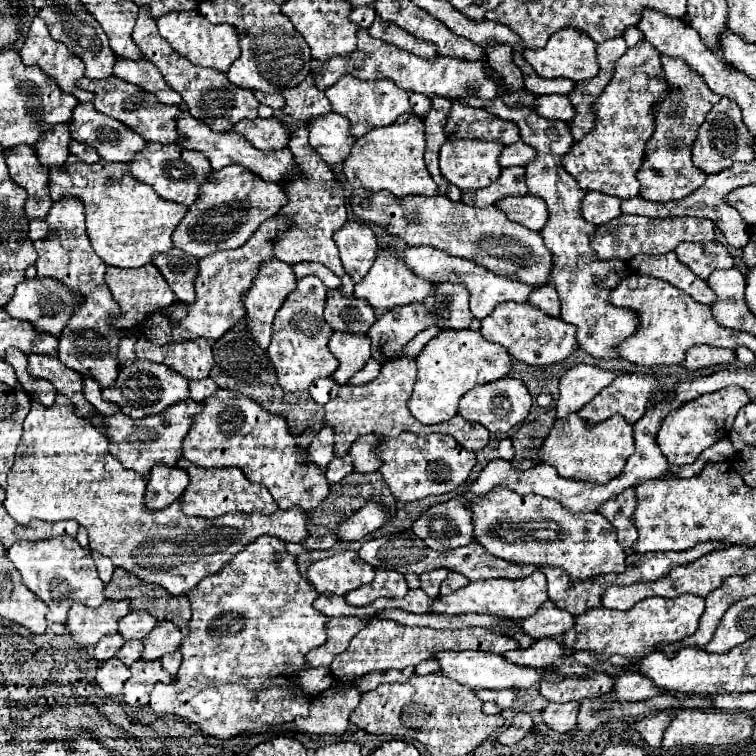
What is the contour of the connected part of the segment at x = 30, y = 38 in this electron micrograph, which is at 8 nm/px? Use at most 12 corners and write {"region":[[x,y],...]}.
{"region":[[32,20],[20,56],[40,66],[60,90],[80,102],[92,92],[76,86],[84,62]]}

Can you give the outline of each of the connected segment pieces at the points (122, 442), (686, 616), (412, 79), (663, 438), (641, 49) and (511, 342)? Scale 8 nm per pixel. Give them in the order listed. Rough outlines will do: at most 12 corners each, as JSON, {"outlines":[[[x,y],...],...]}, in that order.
{"outlines":[[[204,402],[172,404],[160,416],[104,418],[108,452],[148,474],[174,466]],[[704,598],[592,608],[564,634],[570,650],[628,660],[692,636]],[[358,30],[358,48],[326,64],[316,86],[340,76],[388,78],[406,92],[494,100],[486,60],[424,60]],[[728,386],[672,410],[656,434],[668,464],[728,436],[750,398]],[[646,40],[594,104],[562,160],[580,188],[640,194],[636,174],[668,92]],[[528,302],[482,320],[488,342],[536,366],[578,348],[576,328]]]}

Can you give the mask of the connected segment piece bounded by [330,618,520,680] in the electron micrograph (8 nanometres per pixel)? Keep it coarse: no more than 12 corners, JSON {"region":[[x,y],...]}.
{"region":[[374,618],[330,666],[338,680],[418,666],[446,650],[504,654],[492,628],[408,628]]}

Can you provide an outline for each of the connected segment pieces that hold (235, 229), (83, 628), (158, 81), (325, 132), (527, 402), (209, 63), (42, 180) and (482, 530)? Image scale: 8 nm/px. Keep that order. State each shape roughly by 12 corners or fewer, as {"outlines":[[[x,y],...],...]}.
{"outlines":[[[232,164],[172,234],[196,258],[240,248],[288,198]],[[130,600],[72,604],[68,630],[92,648],[130,612]],[[116,58],[114,76],[138,84],[164,104],[182,104],[146,60]],[[328,114],[308,124],[310,144],[328,162],[350,156],[350,120]],[[516,378],[478,384],[458,414],[492,434],[520,424],[532,406]],[[168,12],[160,36],[192,64],[226,72],[240,56],[230,24]],[[32,148],[6,154],[10,178],[26,192],[28,220],[46,220],[52,206],[48,168]],[[508,488],[470,504],[488,554],[562,568],[624,572],[600,512]]]}

